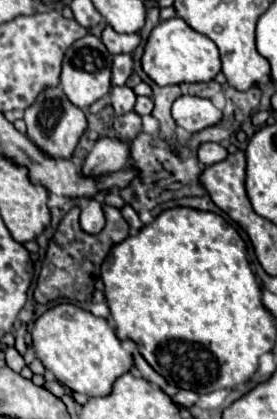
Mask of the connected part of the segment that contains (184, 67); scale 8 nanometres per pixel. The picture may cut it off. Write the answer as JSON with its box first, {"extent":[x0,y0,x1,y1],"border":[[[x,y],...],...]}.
{"extent":[141,16,221,86],"border":[[[175,16],[157,24],[147,40],[145,54],[141,58],[143,70],[159,86],[181,84],[181,82],[211,82],[221,72],[219,50],[213,40],[195,32],[183,18]]]}

